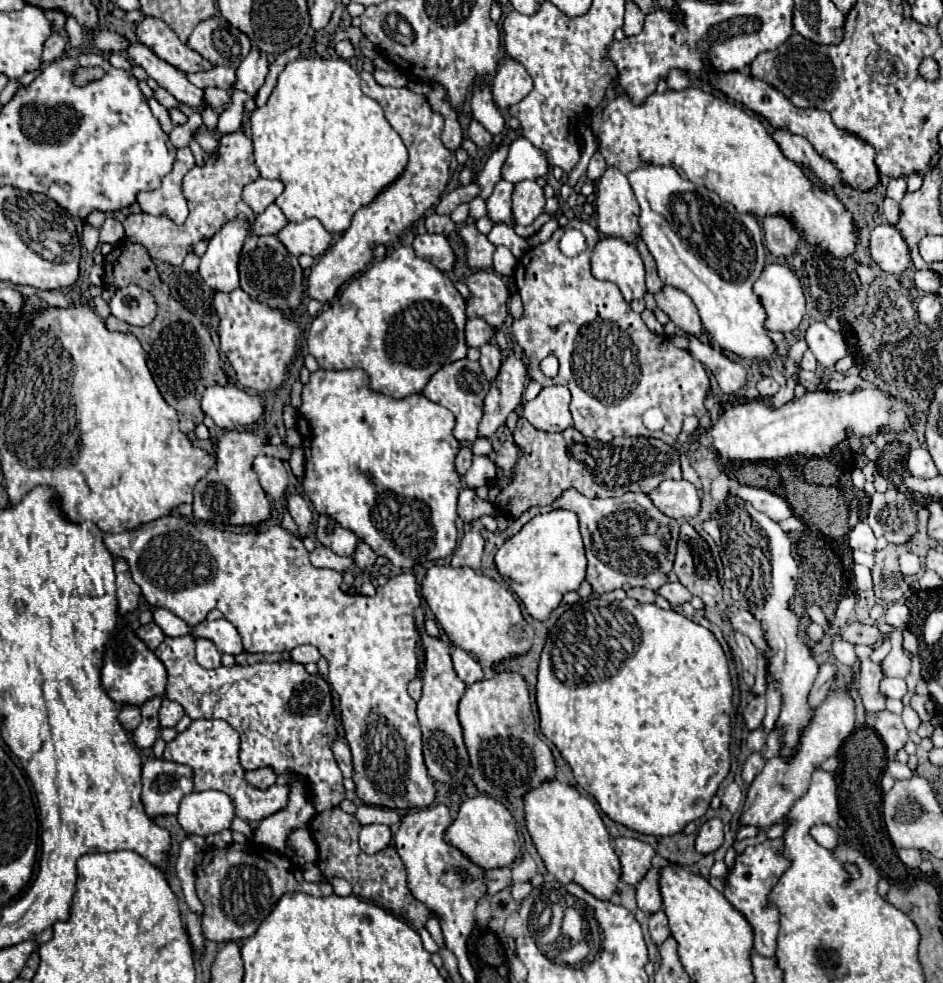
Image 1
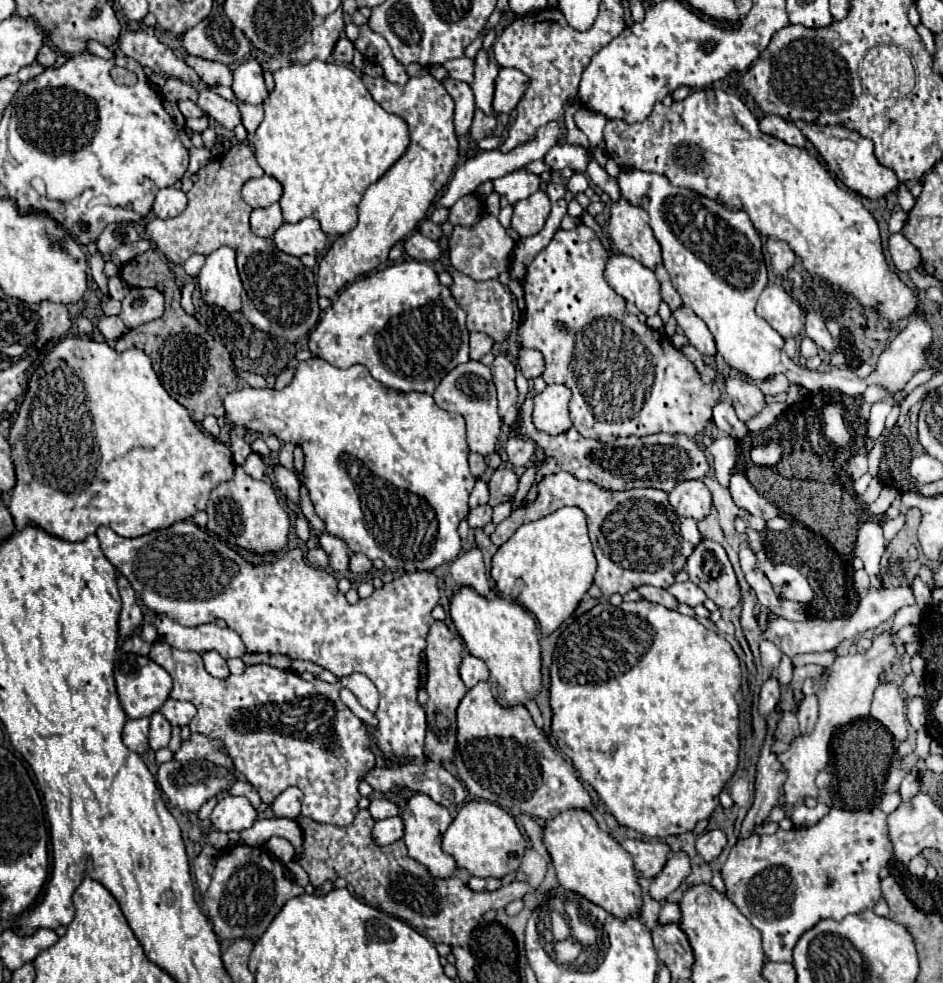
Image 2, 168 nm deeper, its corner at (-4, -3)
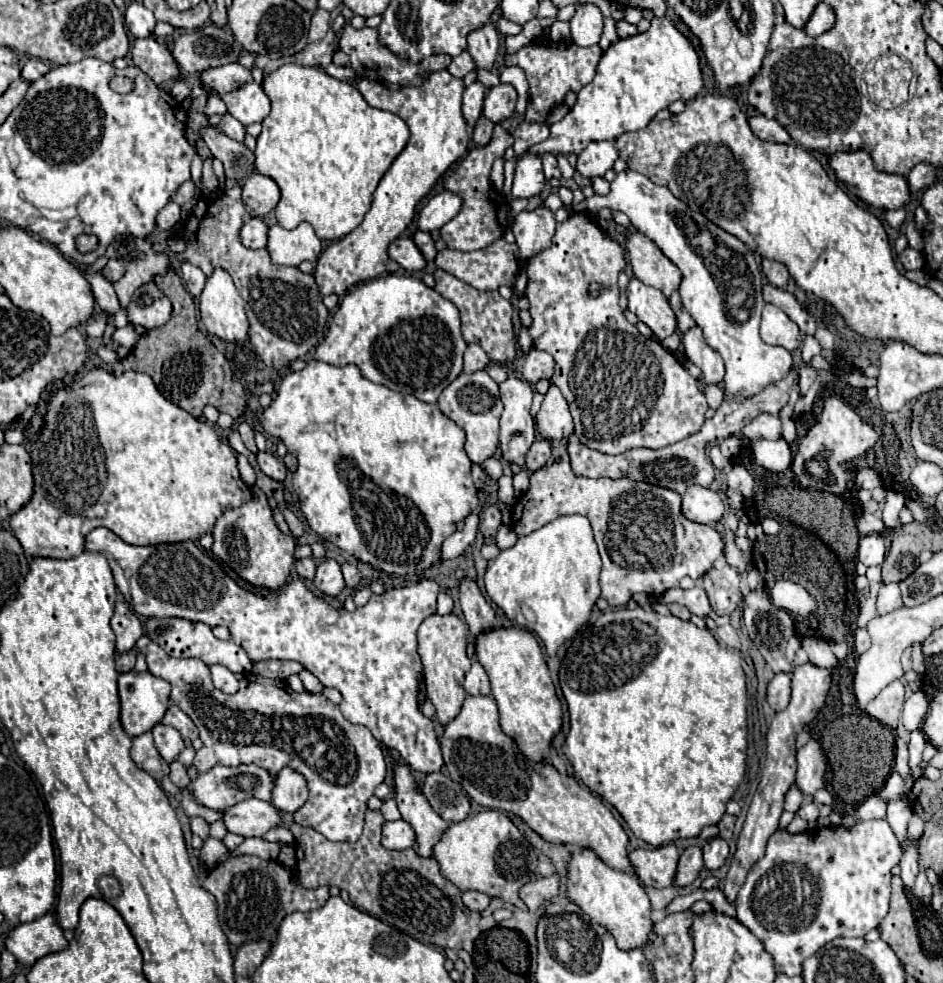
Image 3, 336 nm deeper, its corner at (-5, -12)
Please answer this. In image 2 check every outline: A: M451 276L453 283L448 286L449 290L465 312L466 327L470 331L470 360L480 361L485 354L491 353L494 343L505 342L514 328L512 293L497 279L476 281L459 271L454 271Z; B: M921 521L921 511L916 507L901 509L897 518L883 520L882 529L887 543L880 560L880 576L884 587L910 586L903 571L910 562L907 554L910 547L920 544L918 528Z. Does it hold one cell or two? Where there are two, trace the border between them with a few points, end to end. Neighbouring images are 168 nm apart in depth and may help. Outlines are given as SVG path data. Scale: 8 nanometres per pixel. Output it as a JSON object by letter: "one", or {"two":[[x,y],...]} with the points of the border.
{"A":{"two":[[470,331],[482,331],[494,342]]},"B":{"two":[[905,510],[904,523],[898,532],[887,542]]}}

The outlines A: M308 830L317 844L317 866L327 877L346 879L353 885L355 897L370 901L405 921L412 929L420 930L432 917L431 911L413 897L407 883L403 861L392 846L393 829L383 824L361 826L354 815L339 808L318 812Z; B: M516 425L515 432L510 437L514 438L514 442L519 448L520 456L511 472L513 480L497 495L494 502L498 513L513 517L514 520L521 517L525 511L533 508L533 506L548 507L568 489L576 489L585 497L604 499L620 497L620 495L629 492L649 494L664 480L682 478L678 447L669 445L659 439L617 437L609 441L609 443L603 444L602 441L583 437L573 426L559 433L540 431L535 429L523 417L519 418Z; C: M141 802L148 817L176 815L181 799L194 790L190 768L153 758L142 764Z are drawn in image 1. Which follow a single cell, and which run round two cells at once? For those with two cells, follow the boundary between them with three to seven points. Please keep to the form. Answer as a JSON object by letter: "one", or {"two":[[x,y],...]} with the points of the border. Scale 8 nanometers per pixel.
{"A":{"two":[[361,826],[357,832],[357,845],[365,852],[373,854],[390,845]]},"B":"one","C":"one"}

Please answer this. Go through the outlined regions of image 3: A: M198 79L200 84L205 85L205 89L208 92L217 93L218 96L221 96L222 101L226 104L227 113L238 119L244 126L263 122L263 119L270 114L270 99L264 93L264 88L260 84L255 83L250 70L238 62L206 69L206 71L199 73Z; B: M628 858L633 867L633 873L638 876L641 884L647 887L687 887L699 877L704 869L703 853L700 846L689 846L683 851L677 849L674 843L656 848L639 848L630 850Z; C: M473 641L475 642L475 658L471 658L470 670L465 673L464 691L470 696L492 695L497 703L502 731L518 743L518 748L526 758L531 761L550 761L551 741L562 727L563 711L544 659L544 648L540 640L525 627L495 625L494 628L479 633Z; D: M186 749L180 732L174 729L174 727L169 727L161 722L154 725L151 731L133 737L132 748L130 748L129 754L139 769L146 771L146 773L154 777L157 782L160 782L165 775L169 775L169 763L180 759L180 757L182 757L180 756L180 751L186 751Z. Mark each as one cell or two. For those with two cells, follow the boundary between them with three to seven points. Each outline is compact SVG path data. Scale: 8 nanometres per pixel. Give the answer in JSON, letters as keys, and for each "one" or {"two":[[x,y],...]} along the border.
{"A":{"two":[[253,80],[242,83],[235,89],[223,92],[220,95]]},"B":{"two":[[681,851],[673,877],[673,885]]},"C":{"two":[[475,658],[487,674],[491,694]]},"D":{"two":[[151,731],[155,749],[168,764]]}}

